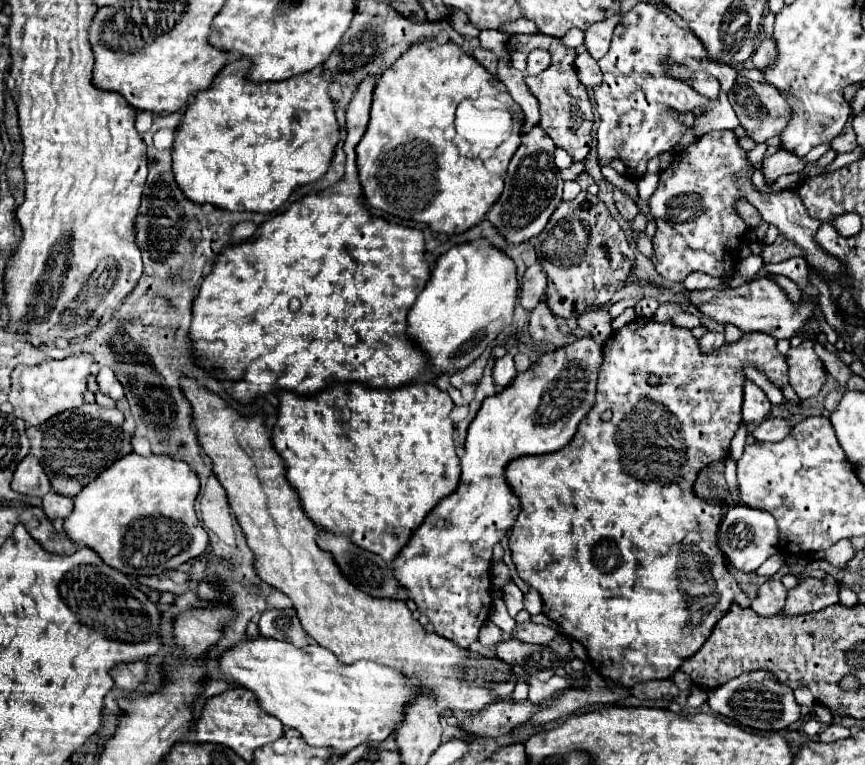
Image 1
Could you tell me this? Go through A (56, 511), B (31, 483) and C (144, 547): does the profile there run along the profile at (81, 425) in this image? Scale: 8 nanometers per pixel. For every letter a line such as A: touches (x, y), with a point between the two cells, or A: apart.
A: touches (62, 494)
B: touches (42, 469)
C: touches (100, 473)

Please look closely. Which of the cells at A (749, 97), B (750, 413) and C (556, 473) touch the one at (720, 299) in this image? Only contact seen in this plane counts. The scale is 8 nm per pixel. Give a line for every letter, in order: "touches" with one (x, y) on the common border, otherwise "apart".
A: apart
B: apart
C: touches (762, 333)

